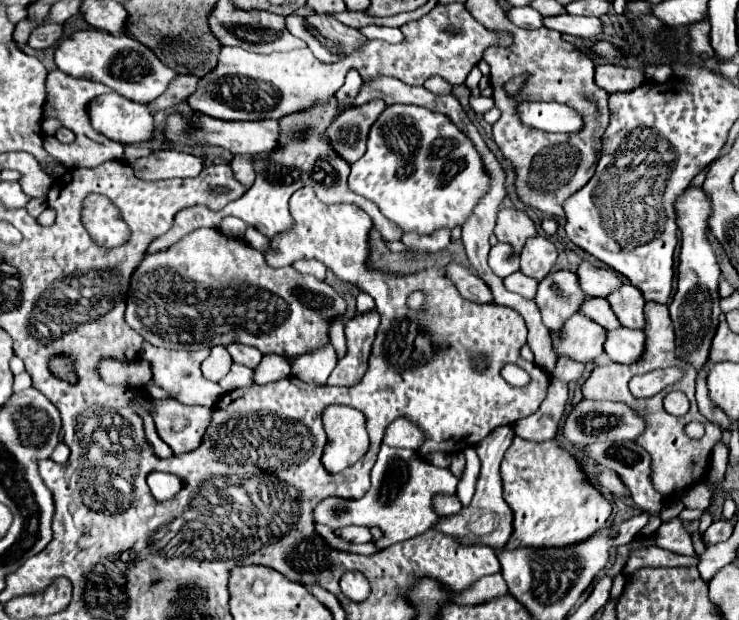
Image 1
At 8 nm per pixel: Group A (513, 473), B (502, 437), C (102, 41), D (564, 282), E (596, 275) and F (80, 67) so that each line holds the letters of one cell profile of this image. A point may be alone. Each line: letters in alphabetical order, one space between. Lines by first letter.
A
B
C F
D
E

